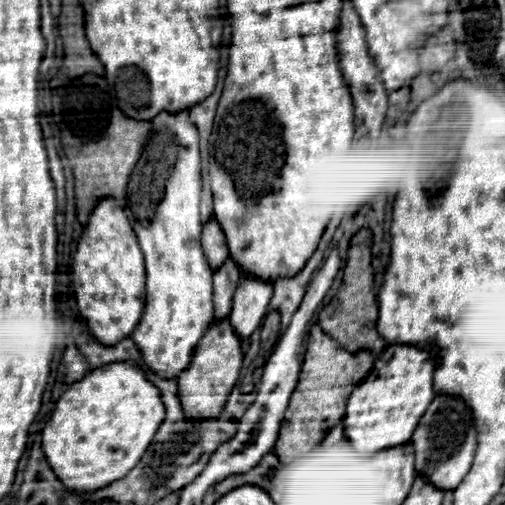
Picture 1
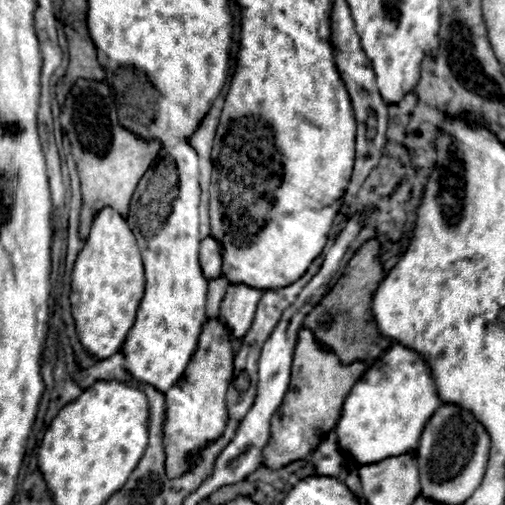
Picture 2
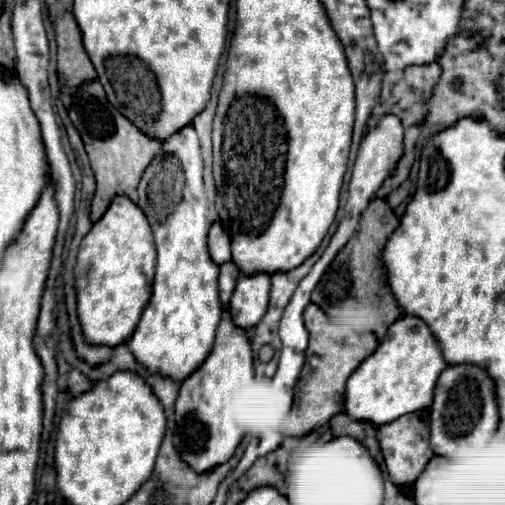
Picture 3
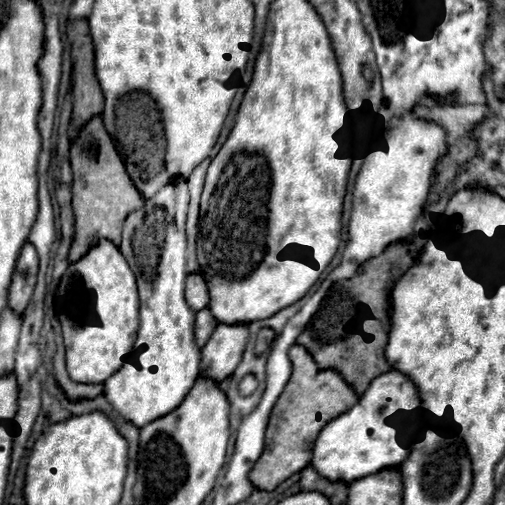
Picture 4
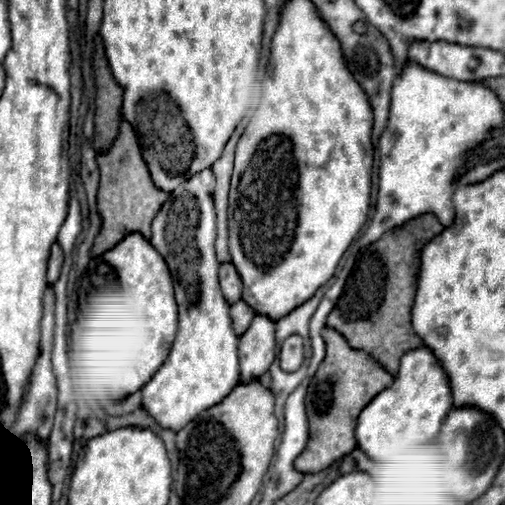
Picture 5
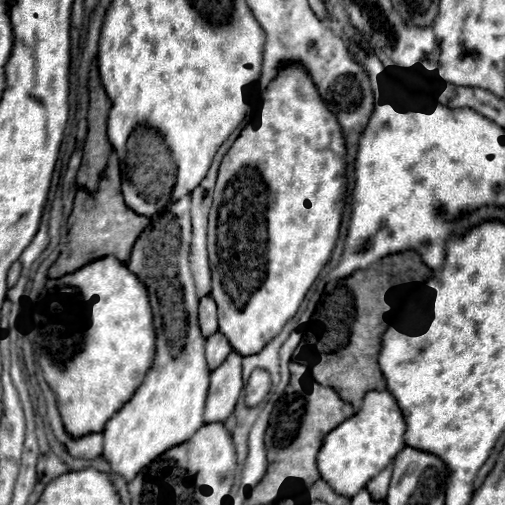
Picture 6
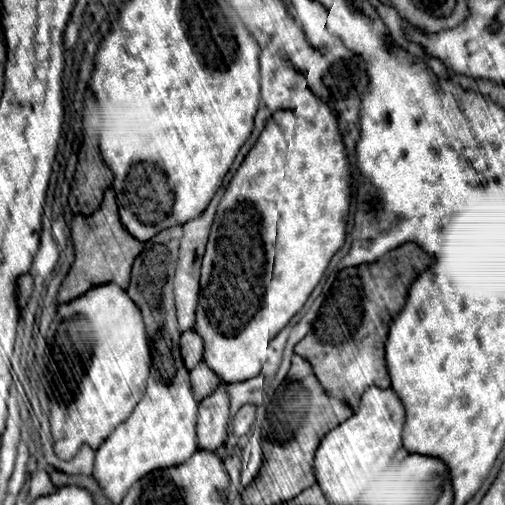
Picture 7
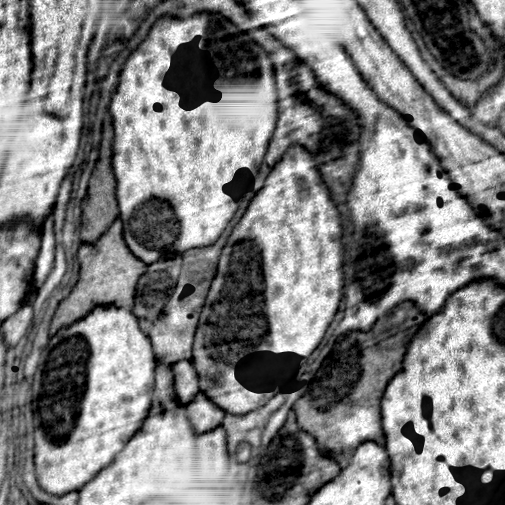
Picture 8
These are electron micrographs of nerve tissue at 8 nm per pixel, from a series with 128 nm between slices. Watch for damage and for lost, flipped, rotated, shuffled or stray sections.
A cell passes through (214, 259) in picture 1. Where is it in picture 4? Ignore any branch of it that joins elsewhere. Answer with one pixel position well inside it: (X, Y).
(196, 290)

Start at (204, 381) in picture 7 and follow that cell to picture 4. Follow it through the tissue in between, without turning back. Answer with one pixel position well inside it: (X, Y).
(205, 324)

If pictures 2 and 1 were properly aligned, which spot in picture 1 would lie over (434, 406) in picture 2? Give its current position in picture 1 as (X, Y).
(424, 409)

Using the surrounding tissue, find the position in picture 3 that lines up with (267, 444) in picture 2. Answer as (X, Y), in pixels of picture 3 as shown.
(289, 406)

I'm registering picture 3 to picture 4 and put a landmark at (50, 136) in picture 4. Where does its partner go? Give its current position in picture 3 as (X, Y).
(56, 118)

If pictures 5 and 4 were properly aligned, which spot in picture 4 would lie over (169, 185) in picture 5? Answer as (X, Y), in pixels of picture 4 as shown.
(141, 206)

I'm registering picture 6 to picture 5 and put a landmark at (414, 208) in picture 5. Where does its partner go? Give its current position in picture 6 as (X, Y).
(391, 241)

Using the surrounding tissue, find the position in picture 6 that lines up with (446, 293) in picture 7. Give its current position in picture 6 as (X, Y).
(451, 315)

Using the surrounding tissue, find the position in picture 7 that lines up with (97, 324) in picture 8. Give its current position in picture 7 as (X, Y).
(98, 317)

